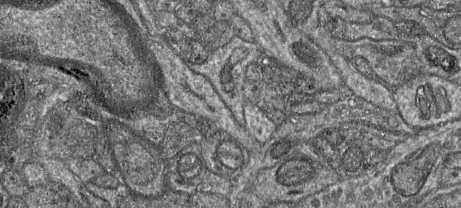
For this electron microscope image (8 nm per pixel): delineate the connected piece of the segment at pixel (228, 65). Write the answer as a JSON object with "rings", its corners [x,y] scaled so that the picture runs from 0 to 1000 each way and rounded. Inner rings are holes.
{"rings":[[[510,168],[486,221],[456,245],[440,303],[419,308],[401,293],[401,308],[412,337],[445,365],[456,389],[473,457],[503,538],[512,582],[523,606],[529,606],[529,500],[534,481],[527,457],[527,413],[536,385],[531,361],[534,327],[540,308],[555,303],[568,260],[566,236],[551,197],[536,202]]]}

